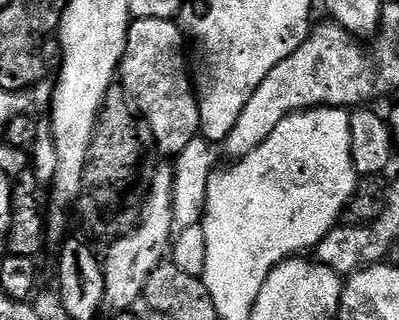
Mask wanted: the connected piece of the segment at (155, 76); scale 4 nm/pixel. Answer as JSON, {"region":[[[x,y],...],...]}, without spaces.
{"region":[[[134,19],[117,78],[134,113],[147,121],[161,153],[178,156],[199,134],[199,99],[189,73],[185,35],[174,21]]]}

